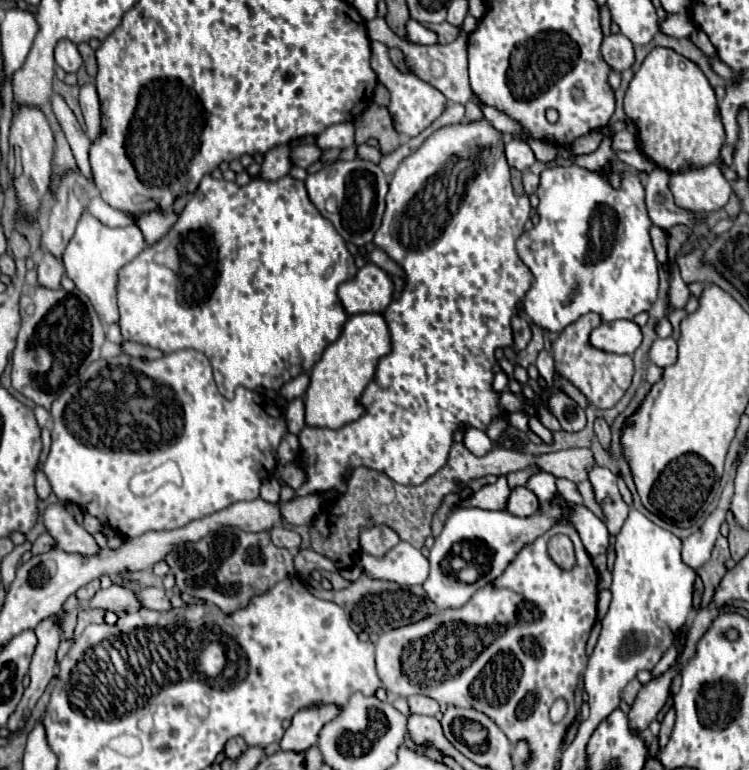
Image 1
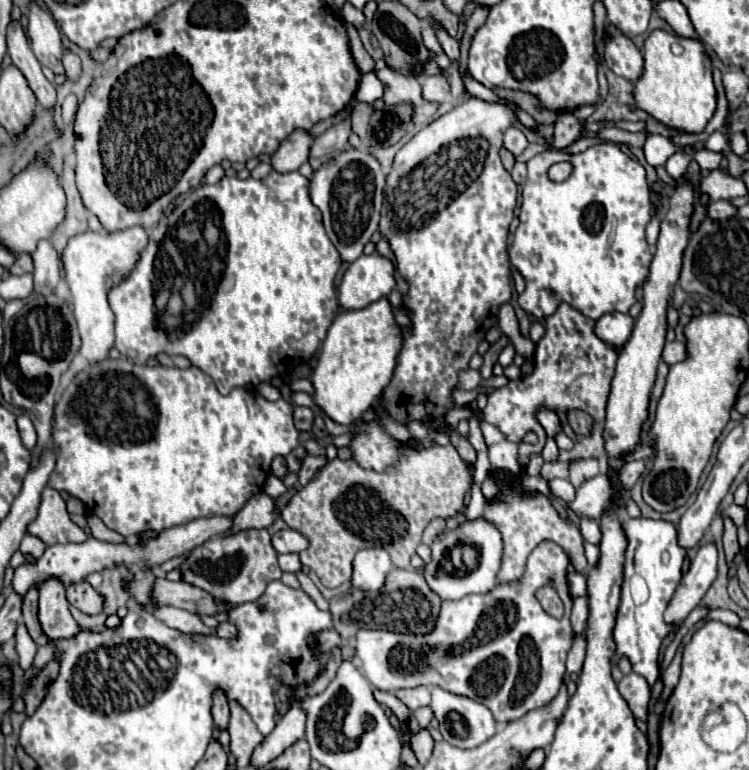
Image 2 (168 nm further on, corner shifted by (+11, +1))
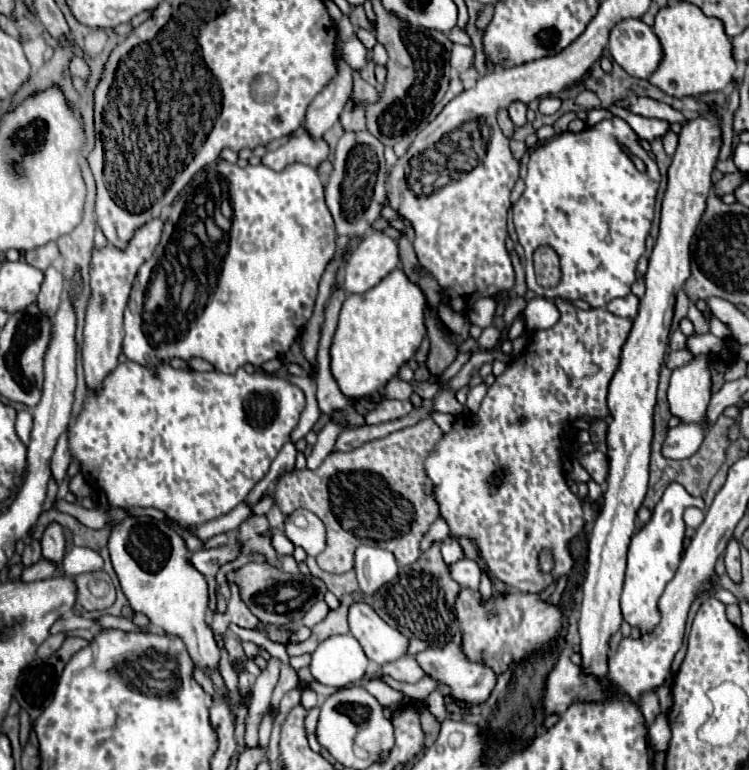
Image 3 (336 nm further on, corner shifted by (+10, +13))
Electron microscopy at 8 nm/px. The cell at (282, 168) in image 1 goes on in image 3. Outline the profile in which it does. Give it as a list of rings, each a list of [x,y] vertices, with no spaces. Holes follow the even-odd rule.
[[[339,61],[335,77],[327,83],[327,87],[315,97],[315,101],[307,109],[305,129],[315,137],[323,137],[323,133],[331,129],[333,123],[339,119],[345,103],[351,99],[351,91],[353,69],[345,61]]]

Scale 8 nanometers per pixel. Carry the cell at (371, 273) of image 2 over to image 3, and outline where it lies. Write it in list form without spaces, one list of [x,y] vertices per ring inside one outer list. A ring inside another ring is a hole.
[[[373,231],[355,247],[345,261],[343,287],[349,293],[365,293],[389,275],[399,263],[399,249],[395,239],[383,231]]]

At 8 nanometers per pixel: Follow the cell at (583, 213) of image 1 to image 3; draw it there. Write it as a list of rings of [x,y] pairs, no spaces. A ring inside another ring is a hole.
[[[611,117],[607,121],[601,121],[597,125],[591,125],[579,133],[571,133],[571,131],[565,131],[561,135],[557,135],[555,139],[551,139],[549,143],[537,147],[531,157],[529,157],[529,163],[527,163],[527,177],[525,177],[525,191],[521,195],[521,199],[513,205],[513,223],[515,223],[515,231],[517,231],[517,237],[519,237],[519,243],[521,247],[525,249],[525,273],[527,273],[527,287],[531,291],[535,291],[537,295],[545,297],[545,299],[555,299],[555,297],[561,297],[561,299],[583,299],[587,301],[591,307],[607,307],[607,303],[611,303],[613,299],[617,297],[625,297],[631,293],[631,285],[635,283],[635,269],[637,269],[637,261],[639,257],[645,253],[645,239],[651,231],[651,223],[653,223],[653,215],[655,215],[655,197],[657,197],[657,189],[659,189],[659,183],[661,183],[661,175],[659,175],[659,169],[657,169],[657,163],[649,157],[649,153],[639,145],[639,137],[637,133],[629,127],[629,123],[621,117]],[[625,149],[639,157],[641,161],[645,161],[647,165],[647,171],[641,173],[637,171],[633,159],[625,153]],[[539,245],[549,245],[553,247],[557,253],[559,253],[559,259],[561,259],[561,281],[555,285],[555,287],[541,287],[535,279],[535,273],[533,273],[533,251],[539,247]]]

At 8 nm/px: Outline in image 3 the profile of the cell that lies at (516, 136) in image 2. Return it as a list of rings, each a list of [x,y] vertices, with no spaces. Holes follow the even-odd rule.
[[[513,101],[513,103],[509,105],[509,117],[511,117],[511,121],[513,121],[517,127],[521,127],[521,125],[527,123],[525,111],[527,111],[527,105],[521,103],[521,101]]]

